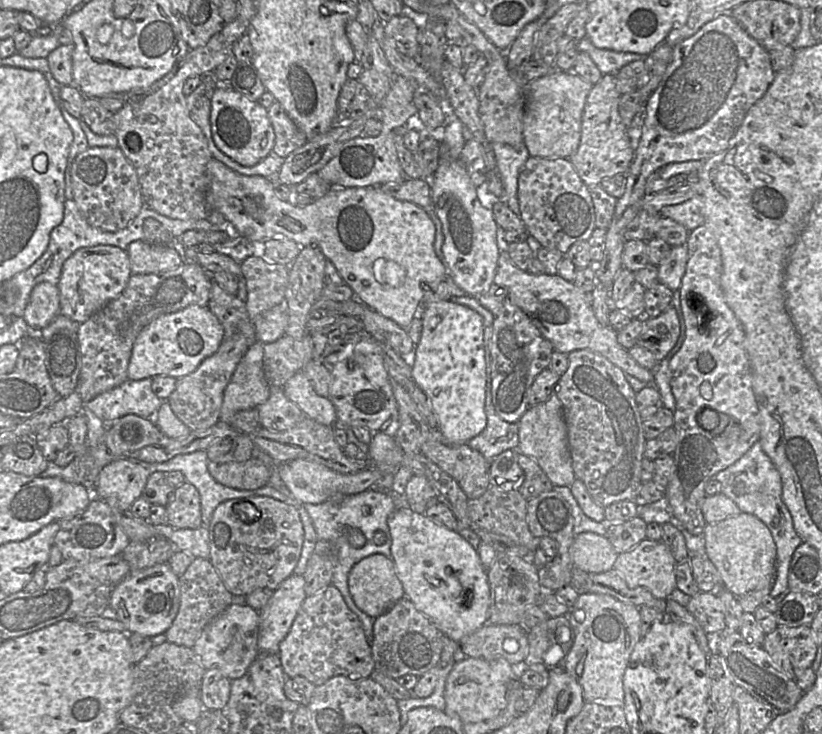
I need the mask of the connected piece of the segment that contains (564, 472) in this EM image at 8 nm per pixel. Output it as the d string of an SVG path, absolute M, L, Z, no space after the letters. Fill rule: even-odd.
M553 393L545 402L529 407L518 424L519 444L517 451L534 458L553 486L571 487L576 478L572 466L563 407L557 394Z

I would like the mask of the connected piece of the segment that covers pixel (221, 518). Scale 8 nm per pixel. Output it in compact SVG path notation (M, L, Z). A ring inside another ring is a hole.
M265 496L222 502L214 510L207 529L209 559L233 596L247 596L262 588L275 590L293 574L304 542L304 529L298 513L298 504ZM241 501L247 501L259 510L260 518L257 521L247 524L238 518L234 506Z

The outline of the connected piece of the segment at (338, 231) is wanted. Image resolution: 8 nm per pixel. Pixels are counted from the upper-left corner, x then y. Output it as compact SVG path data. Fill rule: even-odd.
M214 157L207 163L207 172L208 206L220 212L239 235L250 241L261 242L286 237L301 247L318 248L326 259L334 264L345 284L353 290L359 301L404 329L407 329L421 312L425 288L432 283L445 280L449 275L447 266L439 260L434 251L436 228L427 212L414 203L395 199L378 187L333 187L323 197L306 206L297 207L276 195L274 184L269 178L242 175ZM379 258L394 261L405 269L405 281L400 287L392 287L387 283L380 284L375 279L373 265Z

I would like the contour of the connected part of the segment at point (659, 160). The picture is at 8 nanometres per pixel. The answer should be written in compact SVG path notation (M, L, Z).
M724 13L713 20L706 23L697 33L693 36L679 42L677 45L673 47L673 57L671 63L668 65L661 82L659 83L656 90L649 96L649 99L645 105L645 112L644 112L644 121L642 129L640 130L640 139L637 142L637 148L634 152L634 159L633 162L626 173L626 188L623 196L617 200L615 213L612 219L612 223L607 230L606 240L605 240L605 247L602 258L599 263L595 265L595 276L596 276L596 285L601 283L605 286L611 286L620 272L622 267L622 253L623 248L626 243L624 233L626 231L627 226L630 222L637 216L637 214L642 210L642 201L646 196L646 183L649 177L659 171L665 165L674 162L687 162L691 160L706 160L711 156L723 151L727 148L731 138L734 136L735 132L743 122L746 114L748 113L749 109L759 100L761 99L768 88L770 87L771 83L775 78L775 72L772 69L770 56L768 51L762 47L755 39L753 39L734 19L731 13Z

